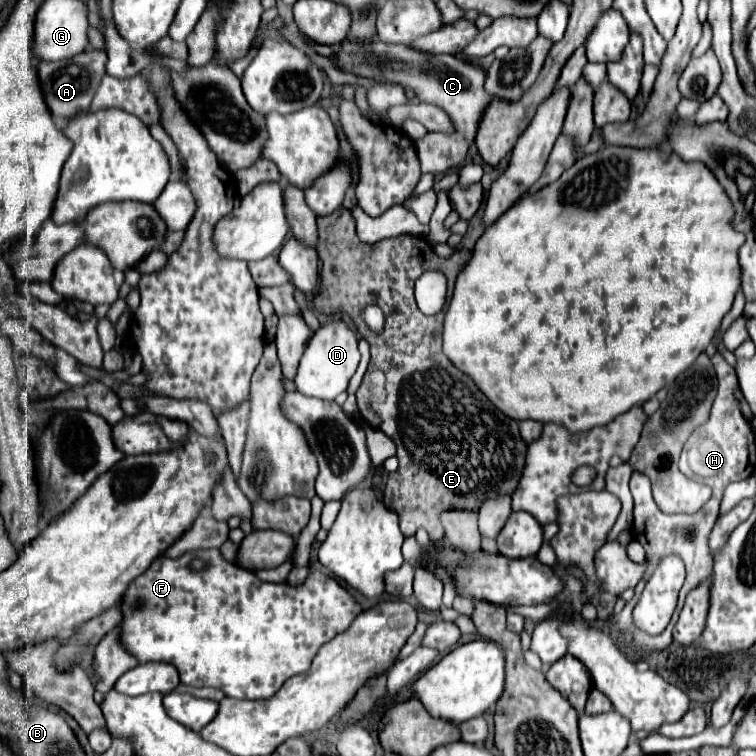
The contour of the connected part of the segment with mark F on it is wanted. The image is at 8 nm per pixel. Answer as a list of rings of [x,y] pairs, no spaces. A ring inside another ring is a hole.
[[[196,549],[196,551],[186,551],[184,555],[176,557],[176,559],[170,559],[166,553],[158,555],[152,565],[148,567],[148,571],[144,571],[140,577],[136,577],[126,593],[122,595],[122,601],[120,601],[120,611],[122,611],[122,621],[120,621],[120,641],[122,641],[122,647],[126,647],[126,651],[130,655],[134,655],[138,659],[138,663],[152,663],[152,661],[164,661],[164,663],[170,663],[178,669],[180,673],[180,681],[188,687],[214,687],[214,689],[220,689],[224,691],[226,697],[234,697],[234,699],[252,699],[252,701],[258,701],[258,699],[270,699],[286,679],[294,677],[294,675],[300,675],[304,671],[310,669],[310,661],[314,659],[316,651],[320,645],[324,645],[326,641],[330,641],[332,637],[336,637],[338,633],[346,631],[350,627],[350,623],[356,619],[356,615],[362,611],[362,607],[352,599],[352,595],[340,587],[340,583],[322,573],[322,571],[312,571],[306,579],[304,585],[300,587],[290,587],[286,583],[266,583],[266,581],[260,581],[252,571],[246,571],[246,569],[240,569],[236,567],[234,563],[228,563],[222,555],[220,555],[220,549]],[[192,559],[204,559],[208,561],[208,567],[200,573],[196,571],[190,571],[188,563]]]

